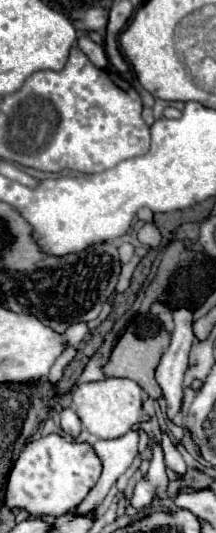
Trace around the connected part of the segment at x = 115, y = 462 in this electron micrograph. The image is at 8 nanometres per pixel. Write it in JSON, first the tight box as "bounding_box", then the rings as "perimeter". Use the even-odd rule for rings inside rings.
{"bounding_box":[76,430,138,514],"perimeter":[[[130,430],[120,438],[114,440],[98,440],[94,444],[96,454],[102,458],[102,476],[98,484],[90,490],[90,494],[84,498],[84,502],[76,508],[80,514],[90,512],[96,508],[112,488],[112,484],[126,472],[126,468],[132,464],[134,456],[138,454],[138,432]]]}

